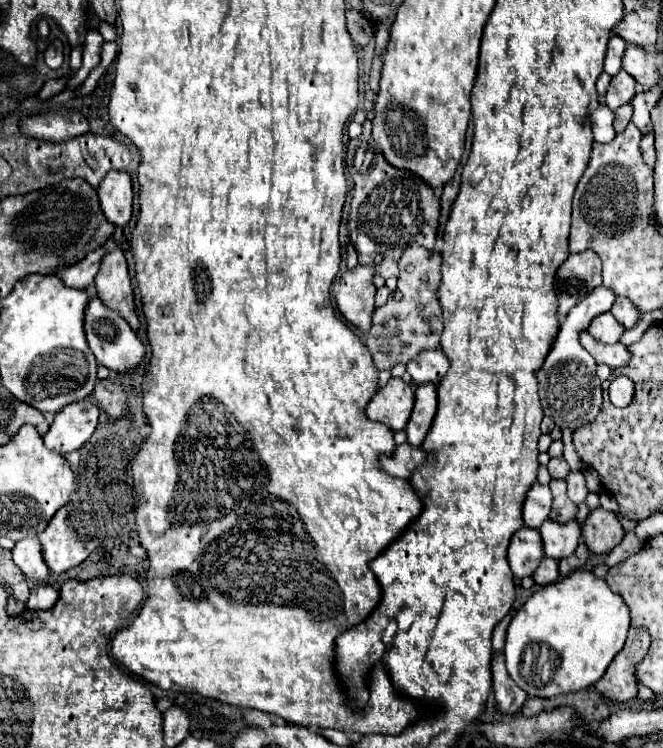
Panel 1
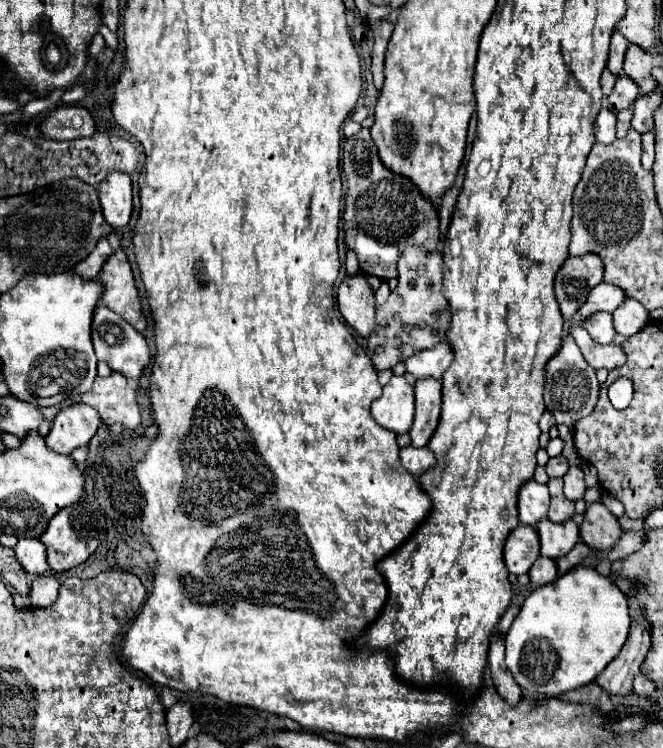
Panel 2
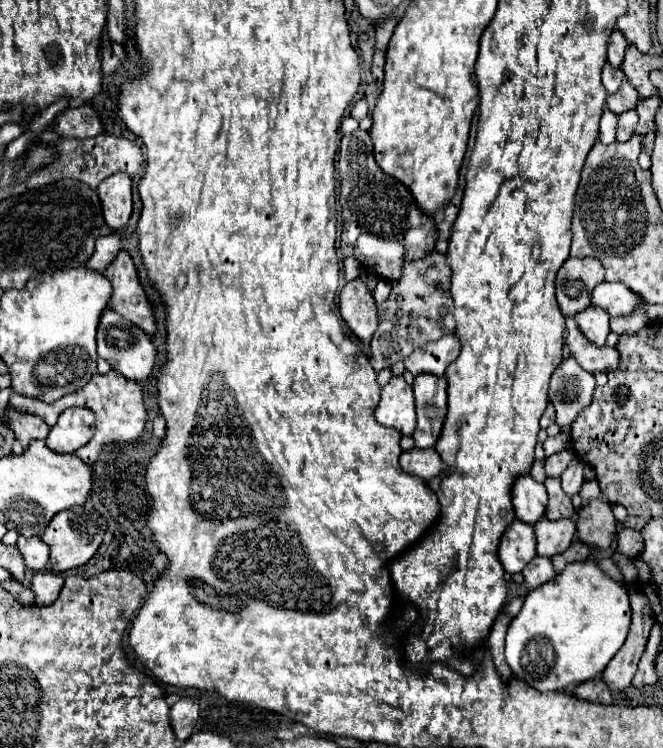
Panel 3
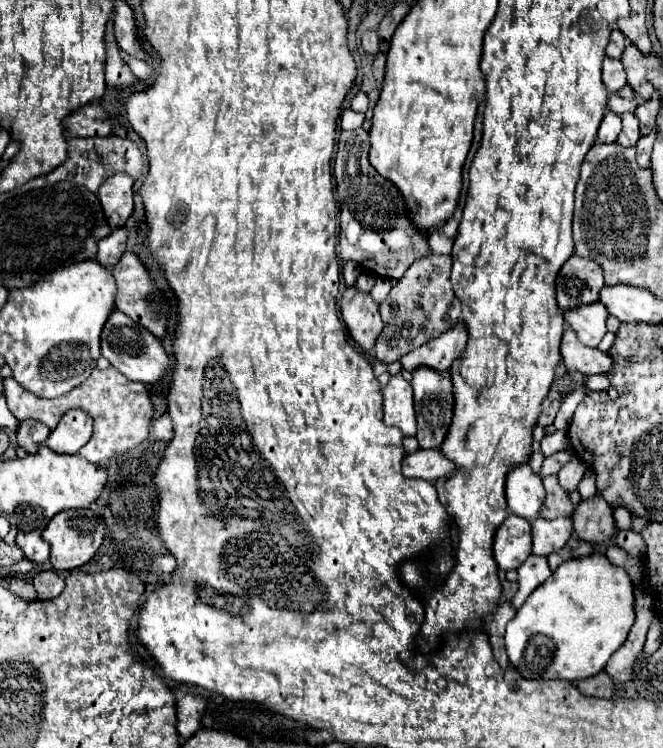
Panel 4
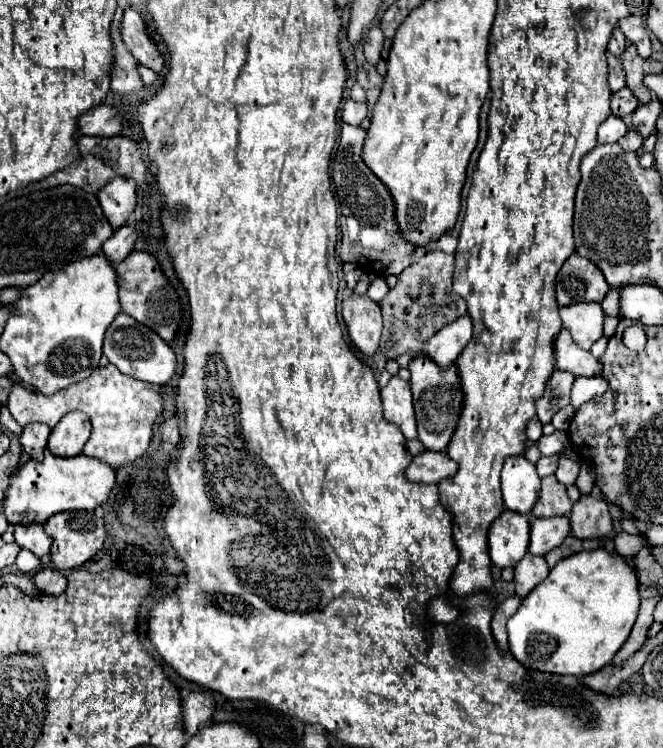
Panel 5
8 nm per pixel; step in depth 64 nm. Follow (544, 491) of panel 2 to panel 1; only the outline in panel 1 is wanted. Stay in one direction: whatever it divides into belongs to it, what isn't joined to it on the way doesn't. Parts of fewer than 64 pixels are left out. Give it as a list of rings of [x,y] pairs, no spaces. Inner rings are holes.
[[[534,482],[522,504],[522,520],[528,528],[540,528],[544,520],[548,520],[552,506],[552,494],[548,486]]]

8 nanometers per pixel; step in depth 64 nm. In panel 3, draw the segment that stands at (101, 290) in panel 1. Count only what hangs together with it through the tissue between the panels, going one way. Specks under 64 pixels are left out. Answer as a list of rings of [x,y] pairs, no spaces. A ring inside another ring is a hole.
[[[126,250],[118,254],[118,258],[112,262],[112,266],[108,266],[104,276],[108,276],[114,286],[110,308],[118,314],[124,314],[126,320],[140,326],[146,334],[156,334],[158,326],[152,302],[146,296],[136,266]]]

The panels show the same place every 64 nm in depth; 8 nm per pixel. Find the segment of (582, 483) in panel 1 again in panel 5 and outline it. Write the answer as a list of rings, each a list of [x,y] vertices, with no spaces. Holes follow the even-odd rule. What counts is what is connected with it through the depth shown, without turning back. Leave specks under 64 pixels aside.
[[[562,450],[560,454],[560,462],[558,462],[558,470],[556,470],[556,478],[560,484],[564,486],[570,486],[576,482],[578,478],[578,472],[580,472],[580,464],[578,462],[572,462],[568,456],[566,456],[566,450]]]

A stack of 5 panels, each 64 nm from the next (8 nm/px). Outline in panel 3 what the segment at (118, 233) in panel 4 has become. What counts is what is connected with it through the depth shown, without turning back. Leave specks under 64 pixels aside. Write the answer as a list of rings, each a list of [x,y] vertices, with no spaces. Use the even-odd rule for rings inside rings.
[[[118,234],[102,236],[100,240],[96,240],[96,250],[86,266],[96,268],[98,272],[104,272],[108,268],[108,264],[114,262],[118,252],[120,252],[120,236]]]

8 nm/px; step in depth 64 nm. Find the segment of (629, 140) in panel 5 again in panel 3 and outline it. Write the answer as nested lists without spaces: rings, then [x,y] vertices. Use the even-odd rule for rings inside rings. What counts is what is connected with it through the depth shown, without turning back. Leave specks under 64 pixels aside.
[[[628,110],[624,114],[618,116],[618,134],[616,134],[616,140],[618,142],[626,142],[632,134],[634,134],[634,128],[638,124],[638,116],[634,110]]]

